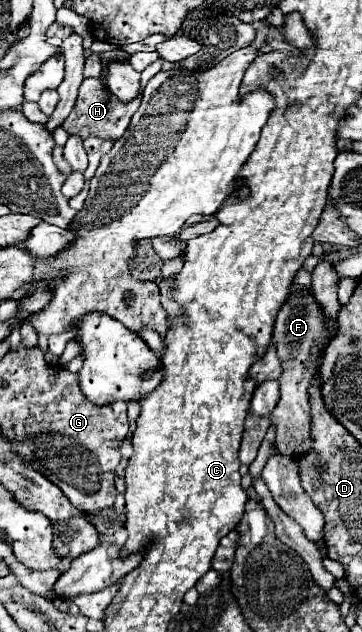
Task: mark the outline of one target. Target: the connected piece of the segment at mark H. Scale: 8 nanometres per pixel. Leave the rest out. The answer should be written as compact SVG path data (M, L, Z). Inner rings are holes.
M88 77L82 81L80 93L76 99L76 107L72 109L72 115L68 115L68 119L64 119L62 127L68 135L80 135L80 139L86 139L88 135L96 135L100 139L116 141L128 129L132 115L140 107L140 97L142 95L138 95L132 103L120 103L120 99L116 99L116 95L112 95L112 91L108 91L108 87L102 83L100 77Z

